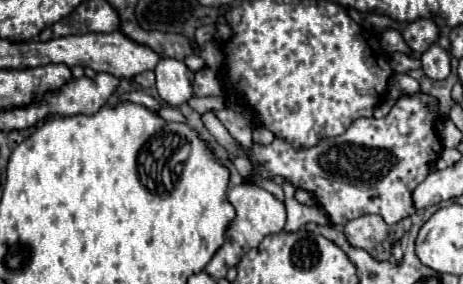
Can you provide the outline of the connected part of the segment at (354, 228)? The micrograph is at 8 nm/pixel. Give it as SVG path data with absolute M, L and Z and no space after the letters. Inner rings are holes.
M361 215L349 221L343 231L353 247L365 249L377 261L387 261L393 241L397 241L405 229L401 225L387 225L379 215Z

